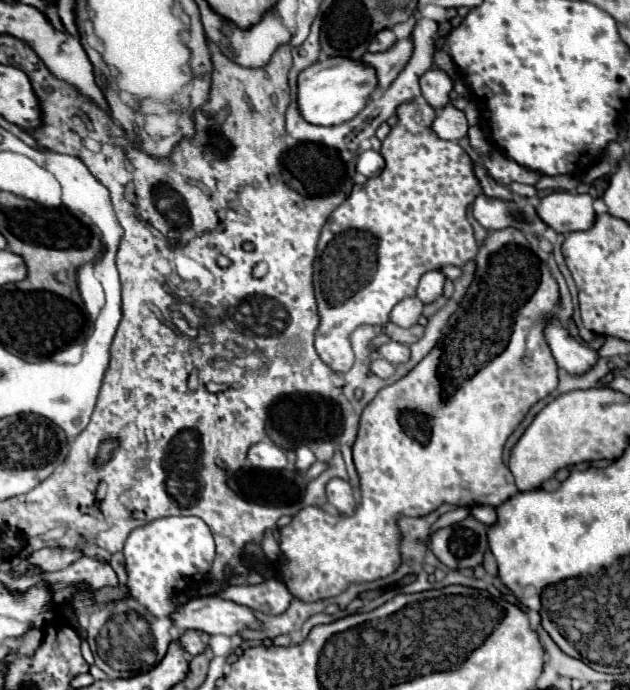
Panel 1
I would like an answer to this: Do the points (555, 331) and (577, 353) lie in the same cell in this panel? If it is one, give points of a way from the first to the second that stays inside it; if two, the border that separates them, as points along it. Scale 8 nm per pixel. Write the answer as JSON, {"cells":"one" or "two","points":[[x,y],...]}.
{"cells":"one","points":[[564,346]]}

